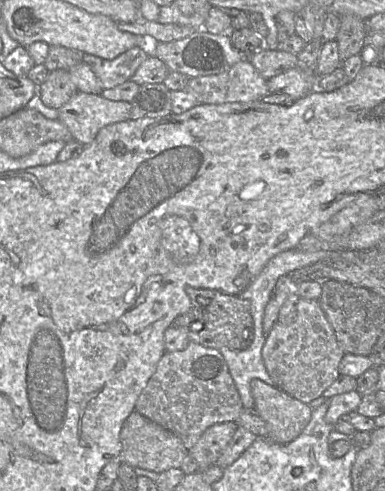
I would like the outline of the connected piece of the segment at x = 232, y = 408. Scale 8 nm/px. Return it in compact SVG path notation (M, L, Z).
M189 342L183 350L165 352L135 404L135 411L176 435L188 450L210 426L236 421L243 405L218 349Z

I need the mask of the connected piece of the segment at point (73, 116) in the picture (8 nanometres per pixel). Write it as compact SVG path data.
M77 92L58 109L58 120L69 129L74 141L88 145L103 127L128 120L131 107L131 102Z

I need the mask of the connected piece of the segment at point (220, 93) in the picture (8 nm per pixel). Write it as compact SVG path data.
M248 57L222 73L190 78L186 90L195 95L199 104L256 101L269 93L267 80L260 75Z

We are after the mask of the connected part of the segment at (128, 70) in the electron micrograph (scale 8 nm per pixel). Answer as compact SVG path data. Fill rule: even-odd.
M134 47L113 60L82 54L82 62L89 65L103 90L114 88L130 80L141 63L149 56L149 49Z

